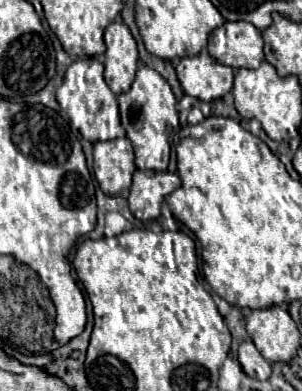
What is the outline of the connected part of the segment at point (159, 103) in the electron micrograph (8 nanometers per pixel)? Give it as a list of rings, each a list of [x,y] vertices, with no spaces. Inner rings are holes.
[[[139,65],[137,77],[127,93],[119,95],[119,111],[121,111],[121,125],[127,131],[127,137],[135,149],[135,163],[139,169],[153,169],[165,171],[169,165],[169,121],[179,121],[177,117],[177,99],[169,87],[169,83],[151,67]]]

